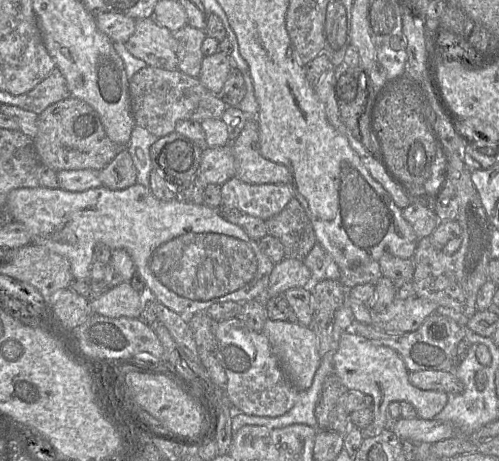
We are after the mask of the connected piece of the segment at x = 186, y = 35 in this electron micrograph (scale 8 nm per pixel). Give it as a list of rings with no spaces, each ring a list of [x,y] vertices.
[[[188,24],[174,32],[178,70],[191,77],[199,76],[204,58],[201,47],[206,36],[205,30],[191,27]]]

